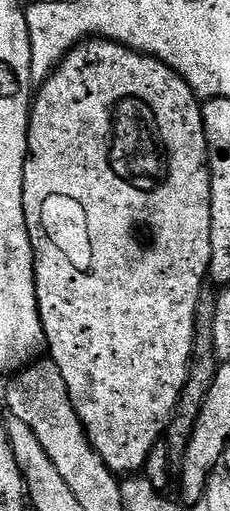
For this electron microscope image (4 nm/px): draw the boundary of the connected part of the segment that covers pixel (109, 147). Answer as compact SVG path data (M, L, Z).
M86 39L80 45L76 45L61 64L53 70L52 75L36 90L33 98L33 112L29 115L29 154L25 160L23 171L23 211L27 215L27 227L31 235L31 247L35 259L35 287L37 288L37 302L41 312L41 322L45 332L45 344L48 356L63 371L63 383L67 383L67 391L71 403L77 412L77 418L81 420L81 426L85 429L94 451L101 456L103 463L112 473L118 475L137 475L144 470L145 460L151 451L162 440L169 418L172 417L179 395L185 386L185 380L189 374L189 363L193 360L193 324L197 314L197 306L202 300L201 284L206 284L211 259L211 175L209 174L209 152L207 151L207 139L205 138L205 124L201 114L203 105L191 86L177 74L174 69L167 67L159 59L146 57L144 53L137 53L120 45L118 41L106 41L104 39Z

